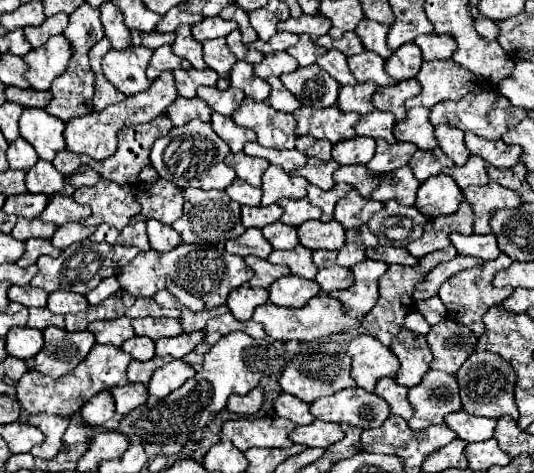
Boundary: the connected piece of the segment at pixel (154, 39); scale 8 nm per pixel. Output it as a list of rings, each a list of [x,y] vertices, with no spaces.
[[[133,31],[131,33],[131,45],[137,47],[137,45],[143,45],[143,47],[149,47],[149,49],[157,49],[165,43],[173,43],[175,41],[175,35],[173,33],[157,33],[157,31],[151,31],[151,33],[141,33],[141,31]]]

